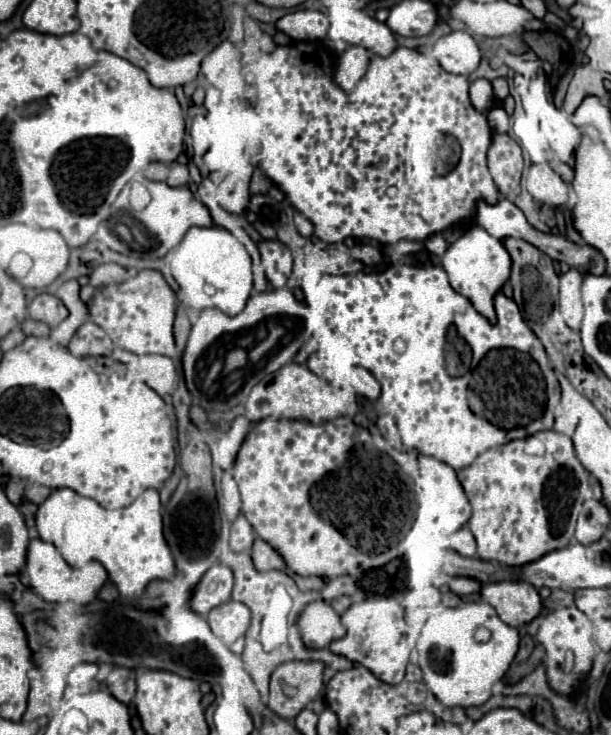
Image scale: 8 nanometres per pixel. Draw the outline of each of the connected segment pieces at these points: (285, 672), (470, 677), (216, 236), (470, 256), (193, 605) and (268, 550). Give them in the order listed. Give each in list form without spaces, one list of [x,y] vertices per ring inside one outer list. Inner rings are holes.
[[[287,661],[271,675],[269,709],[281,717],[297,717],[309,701],[313,701],[325,687],[323,661]]]
[[[485,601],[461,603],[457,607],[433,613],[421,629],[421,637],[417,641],[423,681],[447,707],[483,705],[491,697],[493,683],[497,683],[509,669],[517,649],[519,631],[505,625],[497,617],[497,611]],[[479,627],[491,631],[489,641],[475,641],[475,631]]]
[[[193,227],[187,231],[179,247],[175,247],[171,257],[171,275],[179,285],[179,291],[183,295],[183,303],[187,309],[203,311],[207,307],[219,309],[227,315],[237,315],[245,309],[247,299],[253,291],[253,275],[251,275],[251,257],[245,251],[245,247],[223,227]]]
[[[473,225],[461,239],[447,247],[441,263],[449,275],[453,289],[469,297],[481,315],[485,315],[489,321],[495,321],[493,297],[509,279],[509,253],[505,251],[503,243],[489,235],[485,229]]]
[[[213,565],[197,583],[187,601],[187,607],[193,613],[207,613],[209,609],[225,603],[231,597],[233,589],[233,571],[227,565]]]
[[[255,539],[253,549],[251,549],[251,557],[253,557],[253,565],[257,565],[257,569],[261,571],[271,571],[271,569],[287,569],[283,557],[263,539]]]

